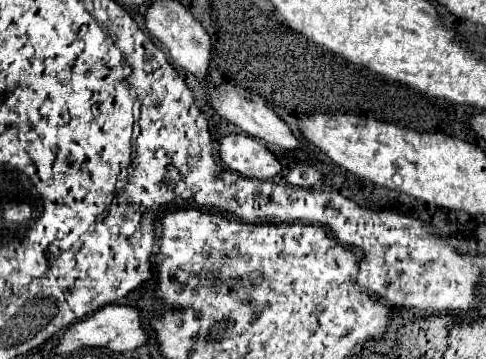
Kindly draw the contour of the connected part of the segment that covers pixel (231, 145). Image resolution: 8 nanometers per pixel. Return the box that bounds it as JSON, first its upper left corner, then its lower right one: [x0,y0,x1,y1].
[218,133,280,179]

